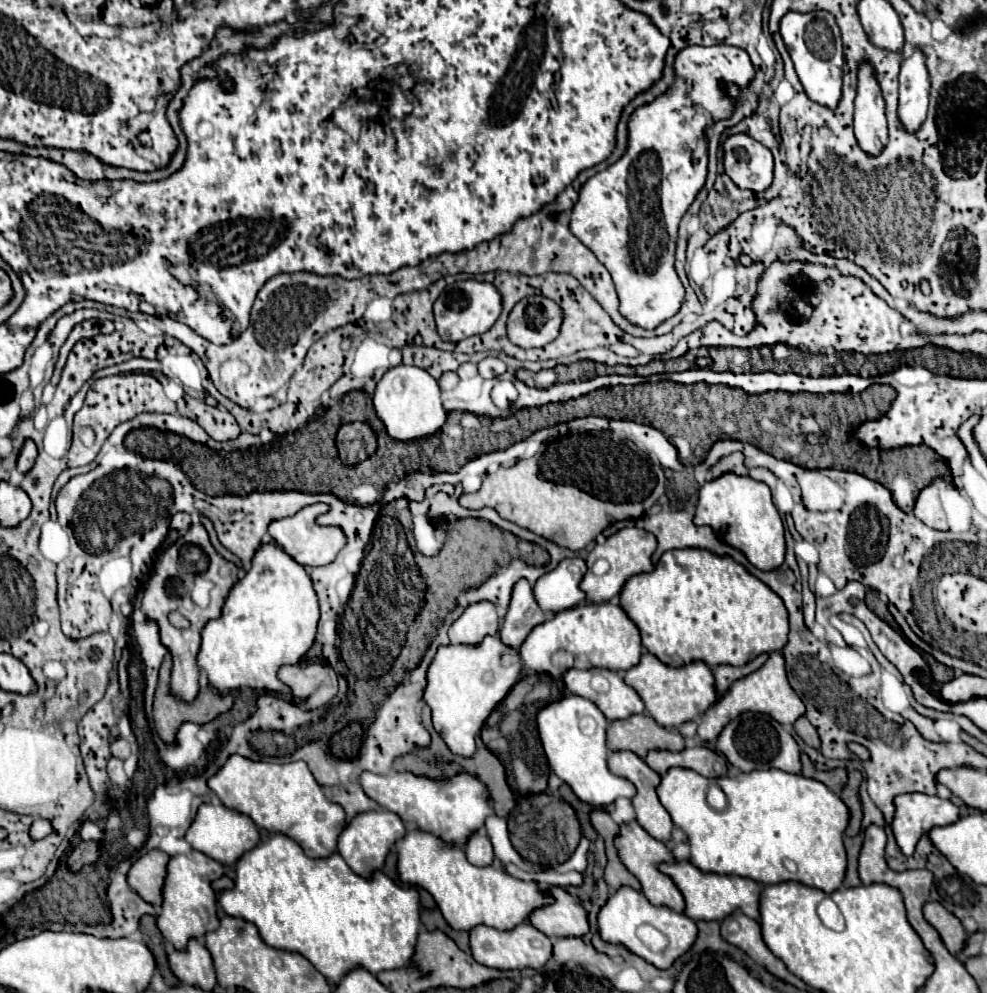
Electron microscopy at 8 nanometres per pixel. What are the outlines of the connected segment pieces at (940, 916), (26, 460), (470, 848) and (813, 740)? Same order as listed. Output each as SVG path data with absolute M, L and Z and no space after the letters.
M927 901L923 905L923 915L925 915L925 921L939 933L943 945L953 955L959 955L959 951L967 939L967 933L963 929L961 921L951 911L947 911L943 905L939 905L937 901Z
M25 439L23 447L19 451L19 457L17 457L17 471L19 473L29 471L33 467L35 459L37 459L37 447L35 447L35 443L31 439Z
M483 829L469 835L467 843L463 845L463 851L473 865L483 867L483 865L491 865L491 861L493 861L493 847Z
M799 717L795 723L793 723L793 727L795 727L795 731L797 731L797 735L807 743L807 745L811 745L811 747L815 747L815 749L819 749L819 745L821 745L821 741L819 741L819 735L817 735L817 731L815 731L815 727L805 719L805 717Z

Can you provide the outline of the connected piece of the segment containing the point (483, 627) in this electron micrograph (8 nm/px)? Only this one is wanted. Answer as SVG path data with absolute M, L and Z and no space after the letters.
M477 601L467 605L463 615L451 623L449 639L451 643L475 645L485 635L495 635L499 629L499 617L491 601Z

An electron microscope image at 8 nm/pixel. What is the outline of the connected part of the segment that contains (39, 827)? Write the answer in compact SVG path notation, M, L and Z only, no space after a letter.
M35 819L33 821L33 825L31 825L31 829L29 829L29 835L33 837L33 839L43 839L45 835L49 835L51 833L51 823L49 821L45 821L45 819Z

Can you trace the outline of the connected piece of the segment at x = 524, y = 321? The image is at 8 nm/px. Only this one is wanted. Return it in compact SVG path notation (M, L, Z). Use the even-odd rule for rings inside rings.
M531 295L521 299L509 313L507 333L509 339L523 347L543 347L551 343L561 329L563 309L555 301L543 295Z

